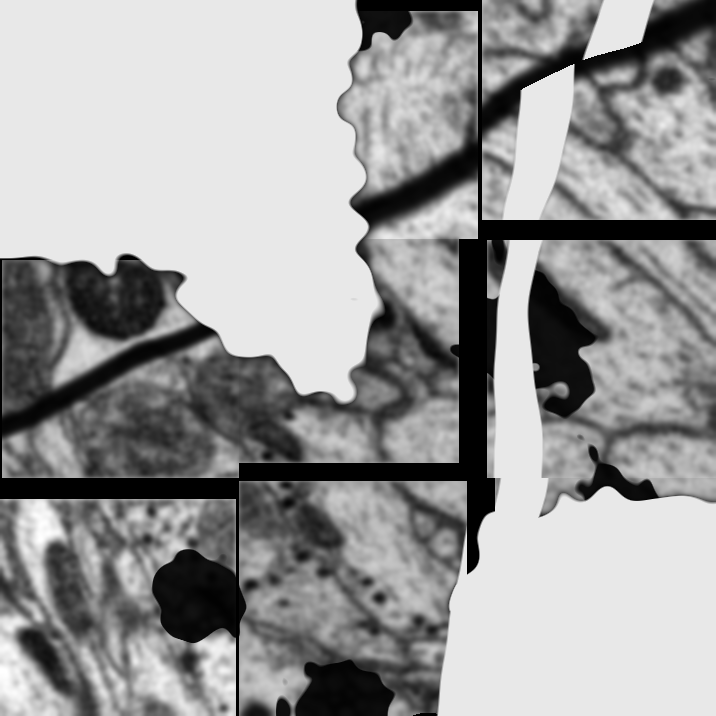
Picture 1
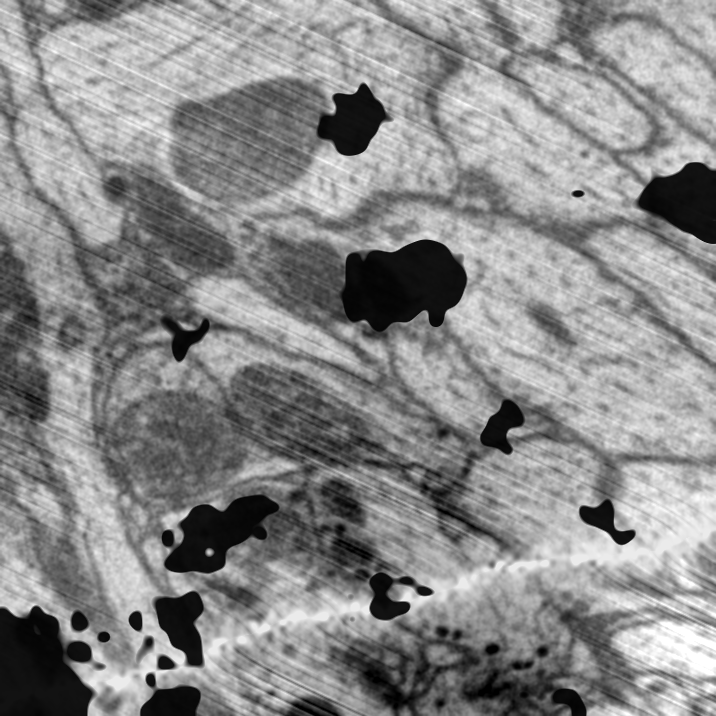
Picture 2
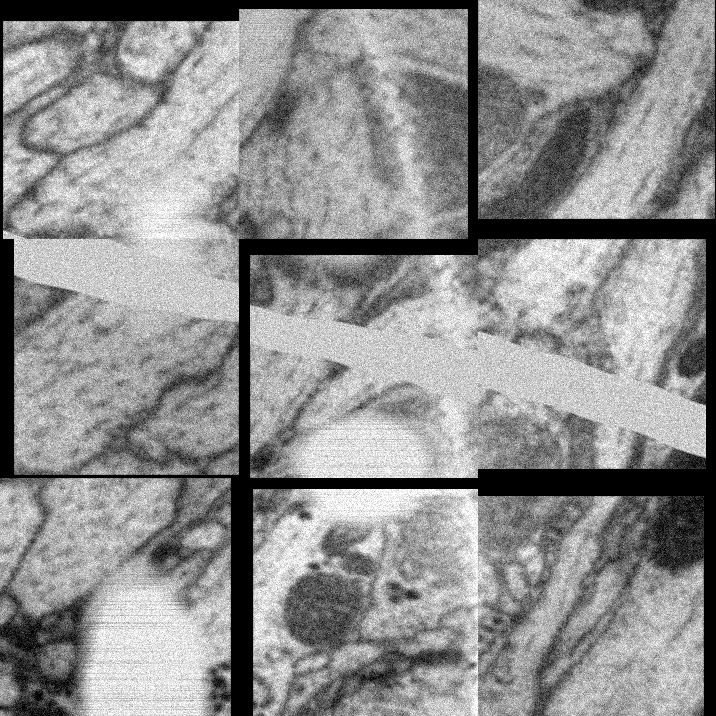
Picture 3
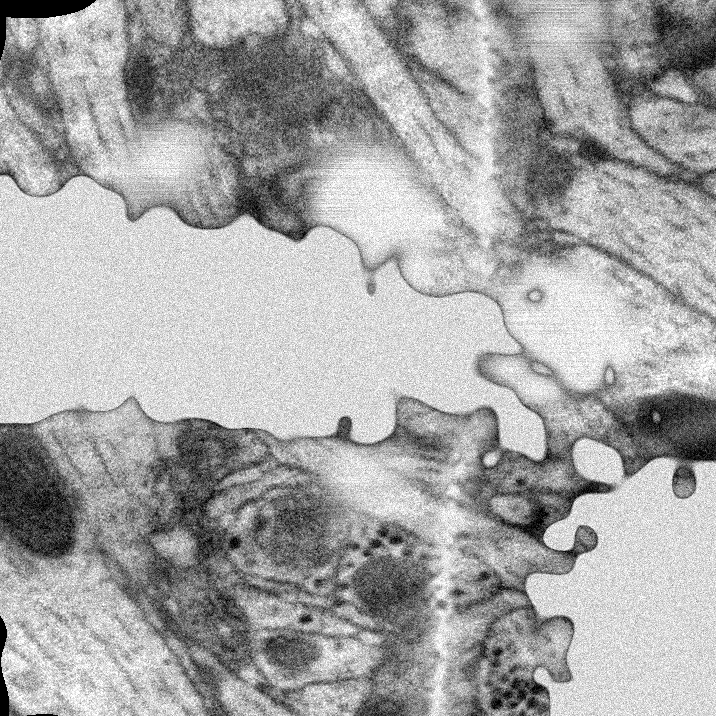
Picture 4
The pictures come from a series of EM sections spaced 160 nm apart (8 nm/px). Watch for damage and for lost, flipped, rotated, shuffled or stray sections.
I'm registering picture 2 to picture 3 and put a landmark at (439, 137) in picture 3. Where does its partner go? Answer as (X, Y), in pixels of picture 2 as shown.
(258, 138)

